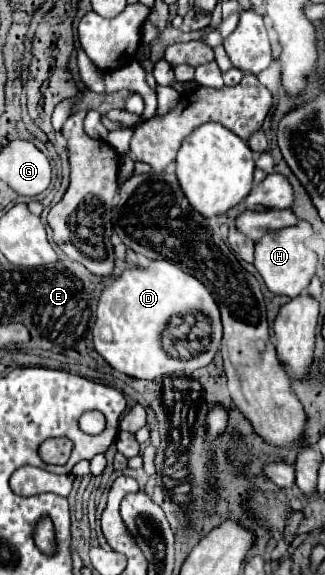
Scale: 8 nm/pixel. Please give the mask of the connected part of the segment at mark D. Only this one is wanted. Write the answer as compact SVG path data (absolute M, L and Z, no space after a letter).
M153 260L151 266L143 270L137 268L125 270L117 280L113 280L111 286L107 286L99 298L97 322L93 328L93 342L97 352L115 370L131 378L145 378L145 380L207 366L221 344L221 336L223 328L221 328L219 306L215 304L209 290L197 278L179 270L175 264L167 260Z

